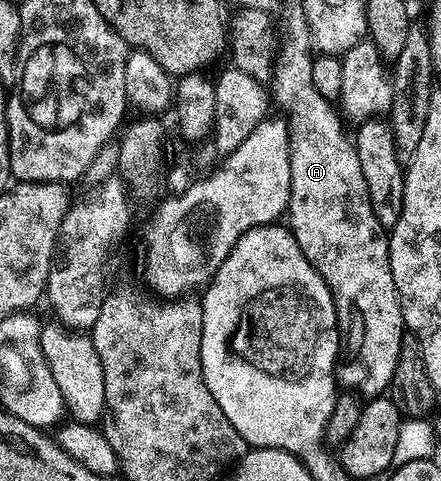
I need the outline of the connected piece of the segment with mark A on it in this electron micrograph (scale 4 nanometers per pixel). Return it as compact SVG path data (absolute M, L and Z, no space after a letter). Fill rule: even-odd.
M297 22L288 28L288 33L284 37L280 36L278 47L272 65L272 78L270 81L270 96L276 104L281 108L283 119L288 125L288 157L290 158L290 202L286 213L286 224L290 229L292 236L298 242L298 246L302 250L302 254L306 254L306 258L310 262L310 266L314 266L314 270L318 270L318 274L326 282L326 286L332 295L334 310L336 311L336 325L340 328L340 354L336 365L336 382L341 389L351 390L353 393L359 394L364 398L375 398L389 391L392 379L394 378L394 366L398 366L398 354L400 353L400 343L406 334L404 319L402 318L402 310L400 309L400 299L396 293L394 286L394 274L390 270L390 258L388 257L388 236L386 229L378 222L378 218L374 218L374 210L370 206L370 194L366 190L366 178L362 178L362 165L358 163L358 154L356 153L356 145L344 133L342 125L342 116L334 107L333 101L322 98L322 94L318 94L318 90L314 90L314 81L310 75L310 66L314 55L314 45L306 31L303 23Z

